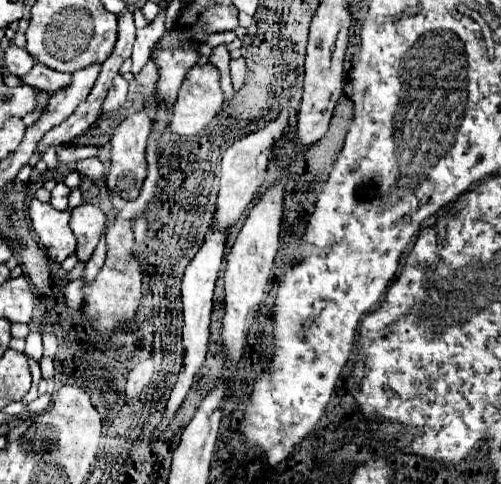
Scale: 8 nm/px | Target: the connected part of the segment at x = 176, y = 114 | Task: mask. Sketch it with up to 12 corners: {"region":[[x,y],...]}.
{"region":[[214,65],[186,73],[170,129],[196,135],[224,103]]}

